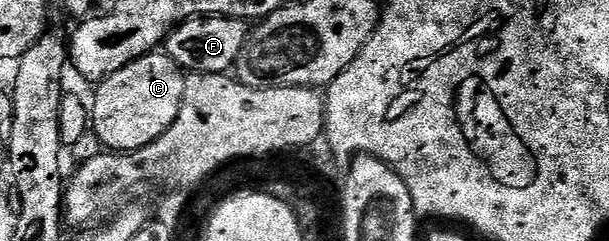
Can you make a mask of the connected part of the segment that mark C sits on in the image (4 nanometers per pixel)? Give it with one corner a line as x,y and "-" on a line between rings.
166,53
142,55
137,61
125,65
125,69
117,69
108,79
102,80
95,91
95,104
90,104
91,127
95,136
108,152
136,151
161,137
173,125
177,113
181,109
183,96
184,72
178,63
173,62

